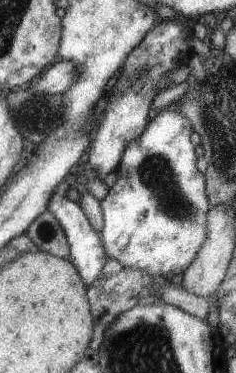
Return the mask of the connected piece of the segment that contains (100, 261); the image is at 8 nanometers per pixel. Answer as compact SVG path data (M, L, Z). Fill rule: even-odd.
M62 182L53 194L52 199L49 200L49 207L46 211L54 216L54 218L57 218L57 221L60 223L70 247L72 263L77 267L77 271L81 273L81 277L88 286L93 280L96 280L96 277L99 277L100 271L105 265L105 248L101 245L102 240L100 240L100 236L92 228L81 206L68 199L66 194L68 194L69 188L68 183Z

